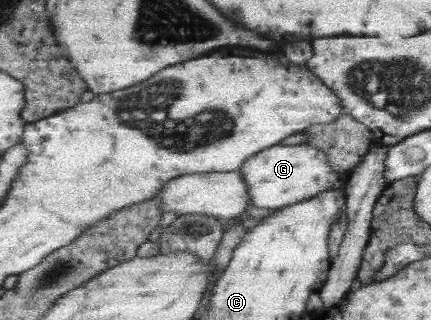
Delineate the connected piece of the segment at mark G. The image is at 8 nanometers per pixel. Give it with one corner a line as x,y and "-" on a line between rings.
306,143
268,147
248,159
240,172
247,181
252,205
266,209
281,209
287,205
315,198
333,187
343,185
347,176
338,173
332,167
326,152

